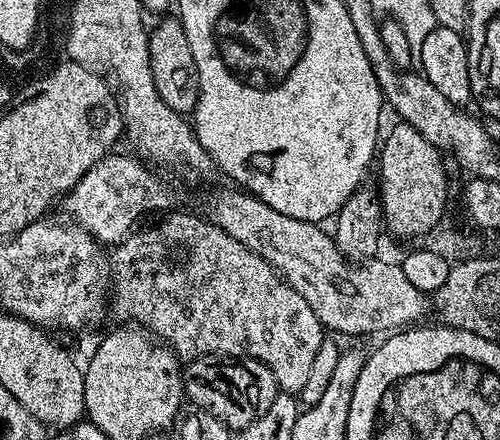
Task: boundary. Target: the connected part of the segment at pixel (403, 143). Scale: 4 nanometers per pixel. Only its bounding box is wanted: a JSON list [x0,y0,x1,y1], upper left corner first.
[377,123,447,235]

